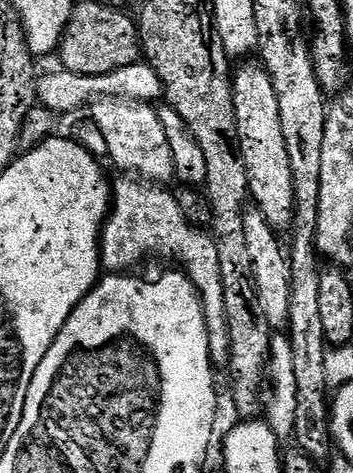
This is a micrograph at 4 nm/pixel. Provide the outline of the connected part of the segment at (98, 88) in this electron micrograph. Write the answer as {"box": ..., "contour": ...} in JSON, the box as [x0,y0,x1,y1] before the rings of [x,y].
{"box":[36,60,164,116],"contour":[[[139,60],[120,68],[116,72],[88,76],[77,74],[65,68],[57,68],[51,74],[37,79],[36,98],[41,105],[46,106],[57,116],[74,114],[77,110],[84,111],[102,98],[121,98],[135,103],[154,104],[157,98],[163,97],[164,91],[160,76],[156,76],[154,69],[144,60]]]}

